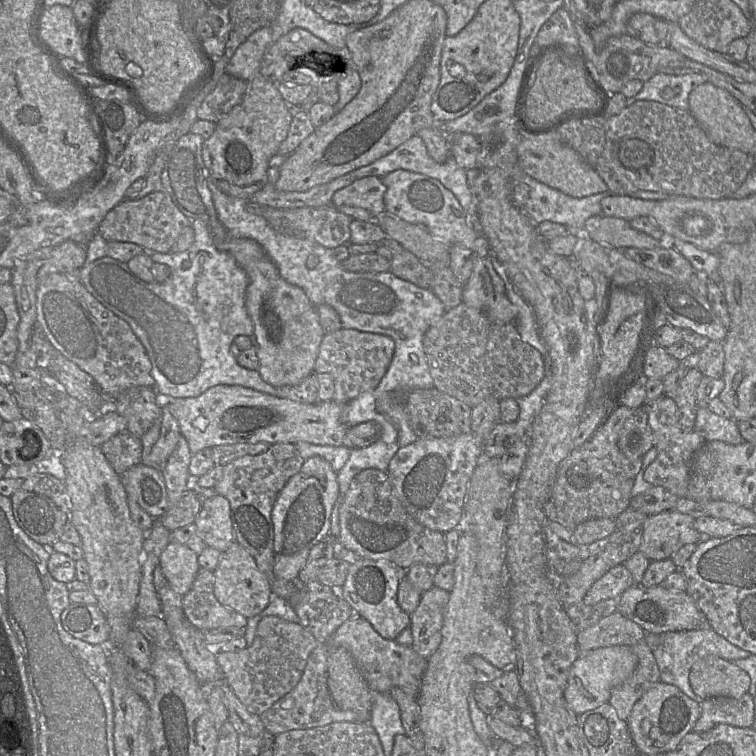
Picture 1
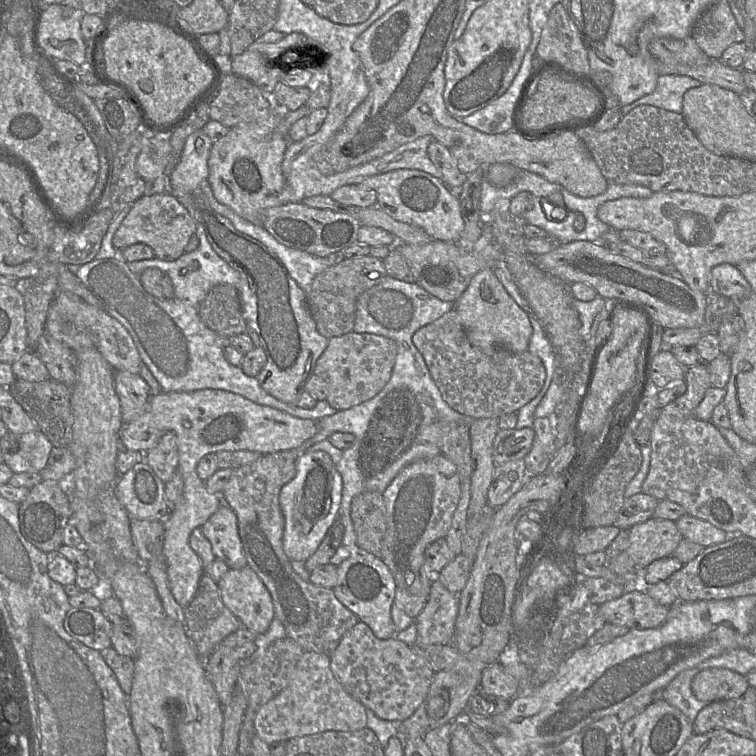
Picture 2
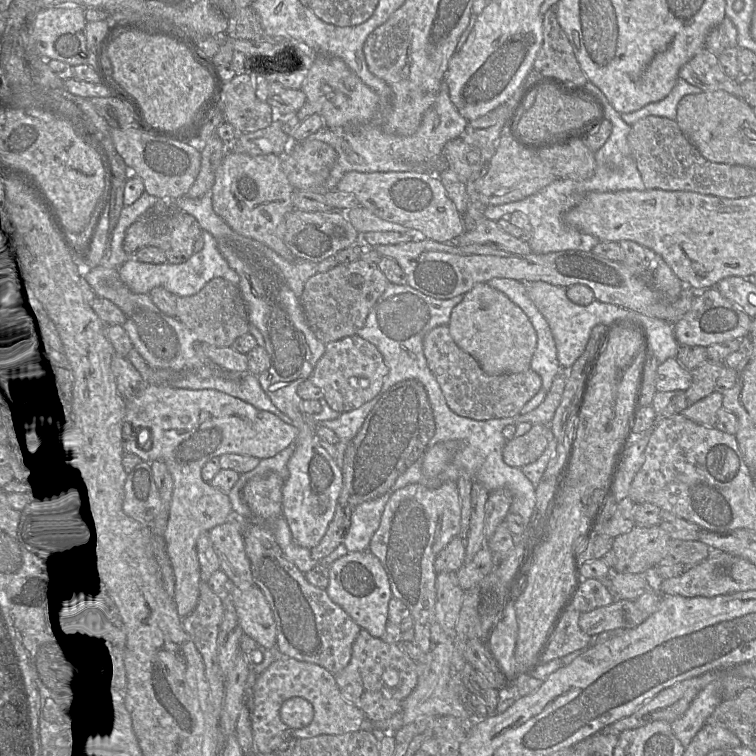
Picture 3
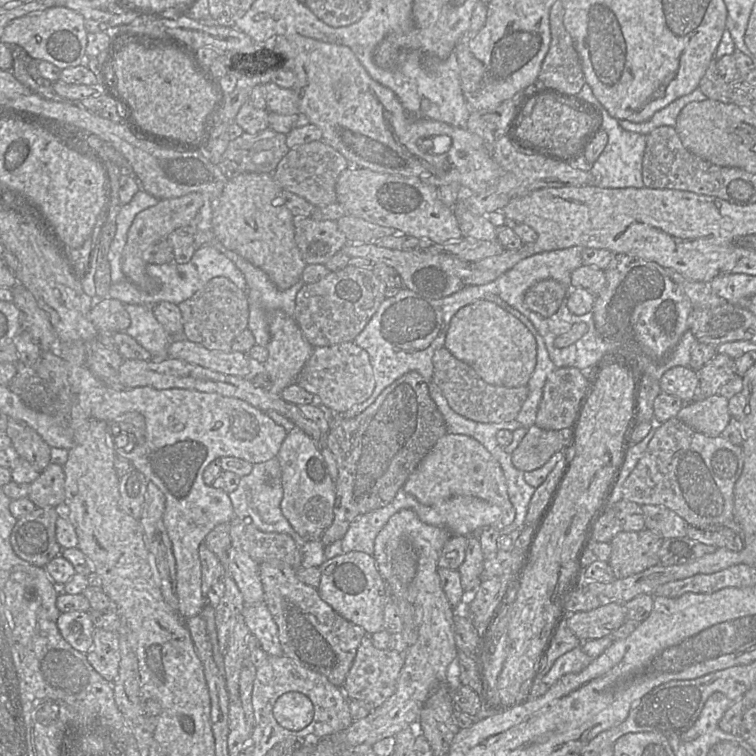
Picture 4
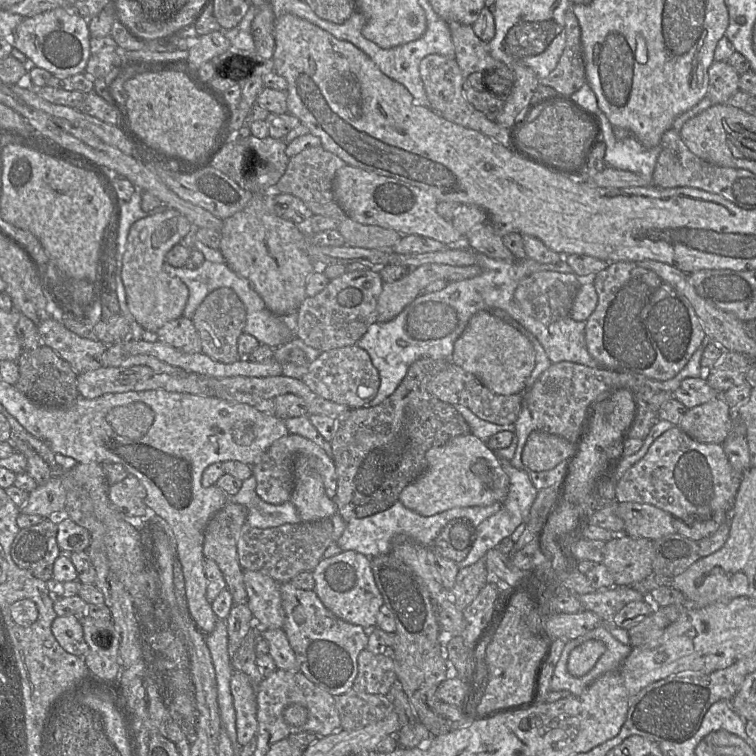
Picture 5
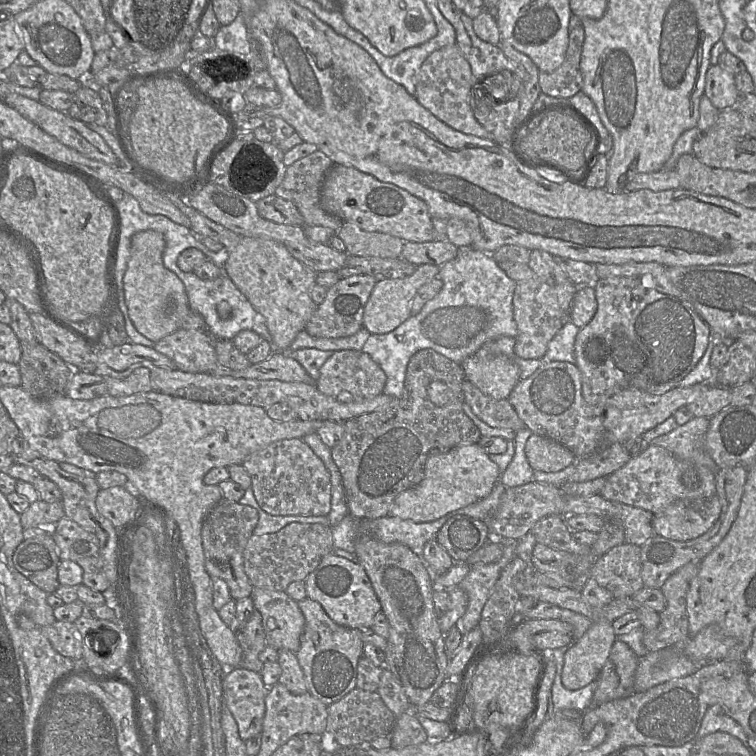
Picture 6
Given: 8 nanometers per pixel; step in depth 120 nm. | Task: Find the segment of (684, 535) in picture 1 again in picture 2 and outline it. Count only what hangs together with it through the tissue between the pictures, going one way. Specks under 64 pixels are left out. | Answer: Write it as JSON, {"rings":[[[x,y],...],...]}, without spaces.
{"rings":[[[650,518],[638,523],[629,529],[629,547],[626,550],[638,568],[645,569],[653,561],[672,555],[683,537],[675,521],[667,519]]]}

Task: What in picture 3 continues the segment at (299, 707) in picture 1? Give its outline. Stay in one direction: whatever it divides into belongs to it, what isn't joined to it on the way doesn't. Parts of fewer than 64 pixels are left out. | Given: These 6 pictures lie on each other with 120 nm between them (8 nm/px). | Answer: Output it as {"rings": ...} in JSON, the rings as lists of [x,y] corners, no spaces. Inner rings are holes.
{"rings":[[[279,655],[256,679],[253,738],[255,750],[259,753],[272,754],[280,743],[288,739],[358,731],[365,718],[363,711],[342,695],[334,675],[317,664]],[[295,696],[308,700],[314,709],[312,722],[300,729],[290,728],[280,718],[283,702]]]}

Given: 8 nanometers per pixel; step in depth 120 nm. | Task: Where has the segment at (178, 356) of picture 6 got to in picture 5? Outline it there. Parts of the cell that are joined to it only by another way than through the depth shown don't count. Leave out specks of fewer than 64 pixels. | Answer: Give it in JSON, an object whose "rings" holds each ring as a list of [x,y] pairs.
{"rings":[[[181,316],[165,323],[156,332],[157,340],[186,353],[201,353],[199,334],[192,320]]]}

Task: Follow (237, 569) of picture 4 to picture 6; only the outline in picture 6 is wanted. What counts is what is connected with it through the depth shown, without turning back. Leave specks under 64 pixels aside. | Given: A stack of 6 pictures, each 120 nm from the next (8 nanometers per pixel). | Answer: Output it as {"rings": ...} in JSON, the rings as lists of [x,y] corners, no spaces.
{"rings":[[[254,588],[251,595],[254,607],[262,615],[266,643],[277,649],[296,652],[305,626],[298,602],[285,592]]]}

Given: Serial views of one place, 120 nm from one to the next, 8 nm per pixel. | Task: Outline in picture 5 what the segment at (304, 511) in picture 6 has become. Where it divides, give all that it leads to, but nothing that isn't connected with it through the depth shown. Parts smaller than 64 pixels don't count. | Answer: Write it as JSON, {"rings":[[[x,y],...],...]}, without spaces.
{"rings":[[[289,434],[275,441],[261,456],[260,460],[251,466],[252,473],[256,479],[256,493],[269,504],[283,504],[290,501],[294,488],[293,462],[298,454],[313,456],[317,462],[327,496],[334,500],[337,491],[337,472],[333,459],[311,440],[300,435]]]}

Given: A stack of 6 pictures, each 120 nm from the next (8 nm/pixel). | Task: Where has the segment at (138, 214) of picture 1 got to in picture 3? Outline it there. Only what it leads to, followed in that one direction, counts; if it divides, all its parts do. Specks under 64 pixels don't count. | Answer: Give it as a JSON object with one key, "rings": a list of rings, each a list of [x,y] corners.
{"rings":[[[172,210],[168,213],[147,211],[127,228],[123,249],[128,255],[133,256],[142,247],[155,246],[164,252],[168,263],[181,264],[195,254],[194,242],[201,235],[201,231],[196,218],[183,210]]]}

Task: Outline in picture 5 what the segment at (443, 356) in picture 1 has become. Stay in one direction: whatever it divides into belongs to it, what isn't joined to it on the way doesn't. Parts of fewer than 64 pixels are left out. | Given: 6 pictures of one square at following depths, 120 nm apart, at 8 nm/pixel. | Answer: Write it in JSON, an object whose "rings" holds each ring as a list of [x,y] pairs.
{"rings":[[[449,360],[447,366],[427,385],[430,394],[451,405],[462,405],[482,420],[497,424],[515,424],[523,405],[523,393],[500,395],[488,389],[475,375]]]}

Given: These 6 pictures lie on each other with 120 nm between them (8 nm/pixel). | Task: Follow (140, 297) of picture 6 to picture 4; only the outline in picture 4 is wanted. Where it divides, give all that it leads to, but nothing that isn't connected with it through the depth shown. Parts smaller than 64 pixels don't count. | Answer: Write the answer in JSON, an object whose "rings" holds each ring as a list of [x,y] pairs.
{"rings":[[[191,192],[181,197],[159,200],[156,205],[138,213],[128,231],[128,238],[122,255],[122,271],[125,278],[142,292],[157,292],[159,285],[147,274],[146,266],[148,263],[144,260],[143,253],[149,246],[165,239],[175,229],[190,225],[203,204],[203,194]]]}

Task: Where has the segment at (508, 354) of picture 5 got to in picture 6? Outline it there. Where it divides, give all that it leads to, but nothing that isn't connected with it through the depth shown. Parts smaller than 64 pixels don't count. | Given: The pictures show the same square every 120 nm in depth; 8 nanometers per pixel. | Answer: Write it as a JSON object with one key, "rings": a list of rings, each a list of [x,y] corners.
{"rings":[[[480,348],[461,363],[465,377],[494,399],[509,397],[520,380],[520,368],[505,355],[482,352]]]}

